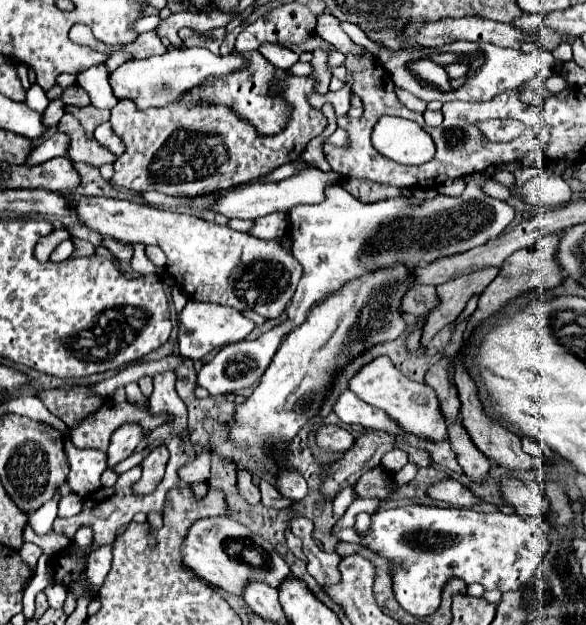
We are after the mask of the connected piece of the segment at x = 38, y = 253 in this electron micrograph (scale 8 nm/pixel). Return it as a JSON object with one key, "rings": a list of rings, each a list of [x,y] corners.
{"rings":[[[55,229],[55,231],[51,231],[49,235],[41,237],[39,243],[35,245],[35,257],[37,257],[39,261],[47,261],[49,255],[51,255],[51,251],[53,251],[61,241],[65,241],[65,239],[69,239],[69,237],[71,237],[71,235],[69,235],[67,229]]]}

